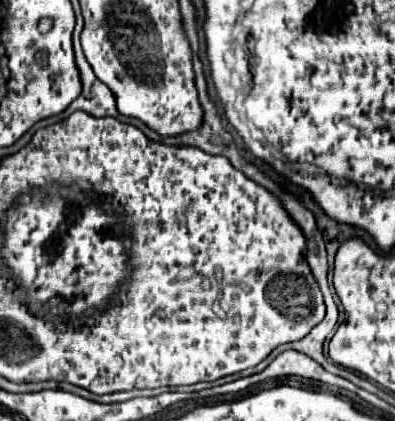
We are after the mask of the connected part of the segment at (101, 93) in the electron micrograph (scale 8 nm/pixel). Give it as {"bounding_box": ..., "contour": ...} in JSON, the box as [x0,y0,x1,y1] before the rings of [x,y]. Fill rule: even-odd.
{"bounding_box":[59,52,123,120],"contour":[[[81,52],[75,54],[75,62],[81,74],[81,82],[83,82],[83,92],[79,98],[75,98],[75,102],[69,104],[69,108],[59,114],[61,118],[67,118],[71,112],[75,110],[85,110],[91,116],[113,116],[117,120],[121,120],[123,116],[119,116],[117,108],[115,108],[115,96],[111,96],[111,90],[95,76],[93,68],[89,66],[89,62],[85,60],[85,56]]]}

